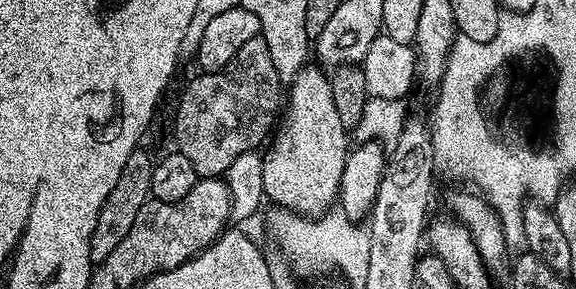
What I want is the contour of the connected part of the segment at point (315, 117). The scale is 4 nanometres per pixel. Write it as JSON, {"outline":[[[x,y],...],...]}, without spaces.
{"outline":[[[306,64],[289,84],[283,111],[267,146],[269,149],[267,152],[265,150],[262,155],[266,199],[282,206],[279,208],[304,217],[324,215],[335,204],[339,196],[345,161],[350,152],[348,141],[350,142],[348,129],[337,115],[327,72],[317,64]]]}

